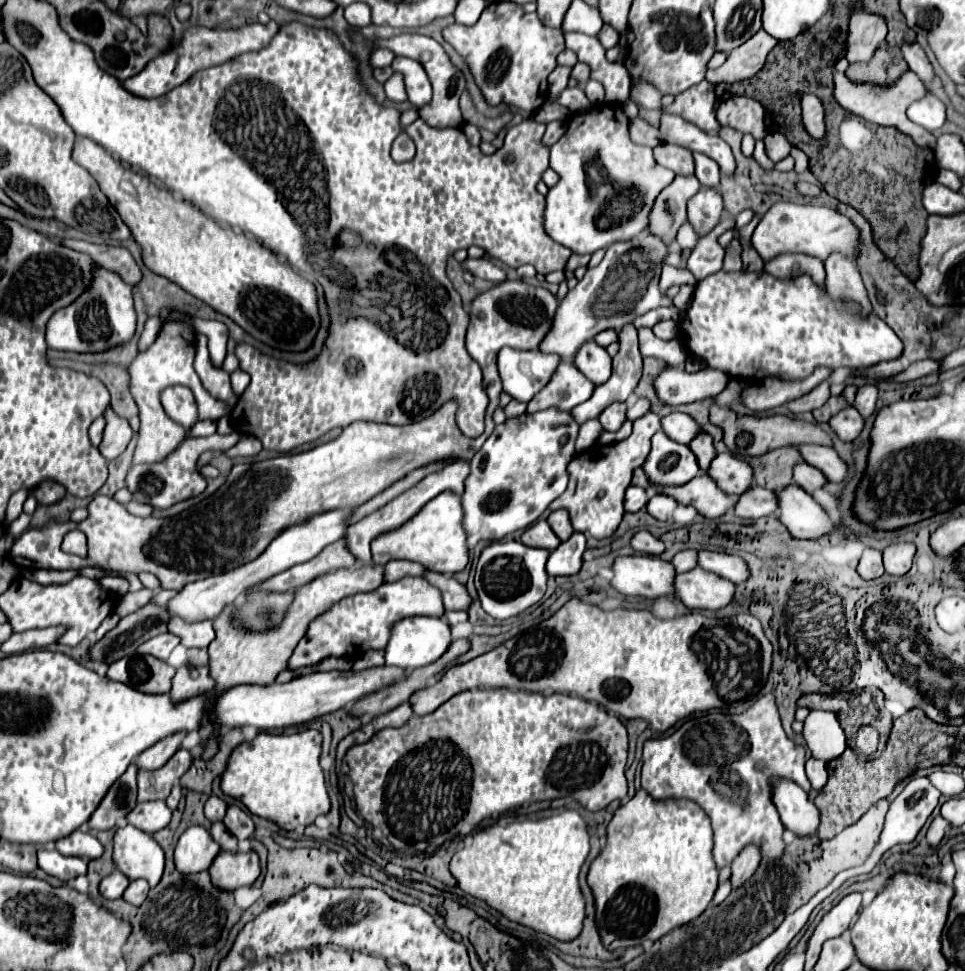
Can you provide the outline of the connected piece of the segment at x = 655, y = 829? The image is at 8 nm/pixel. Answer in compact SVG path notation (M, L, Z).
M644 789L622 805L610 825L608 843L592 861L588 885L596 899L596 923L606 949L626 949L650 939L656 941L670 929L700 917L718 889L718 867L712 857L714 831L704 809L690 799L654 799Z

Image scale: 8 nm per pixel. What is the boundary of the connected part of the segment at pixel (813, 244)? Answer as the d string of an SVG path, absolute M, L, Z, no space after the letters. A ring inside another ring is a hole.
M780 201L772 205L766 215L760 219L758 227L752 233L752 247L758 255L768 261L780 253L806 253L820 259L826 259L832 251L840 251L844 255L856 253L860 231L838 211L830 207L814 207L800 205L790 201Z

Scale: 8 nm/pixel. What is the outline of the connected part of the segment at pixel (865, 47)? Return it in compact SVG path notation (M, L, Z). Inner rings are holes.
M864 11L852 13L848 53L846 53L846 59L850 63L870 61L884 41L886 41L886 23L882 21L882 17L874 17Z

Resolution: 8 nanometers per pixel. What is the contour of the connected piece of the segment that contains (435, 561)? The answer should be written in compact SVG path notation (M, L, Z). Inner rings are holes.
M444 491L428 501L428 505L424 505L424 509L404 525L404 529L396 529L396 533L386 533L376 539L372 543L372 559L378 565L384 565L390 559L408 559L422 563L430 571L458 573L468 565L468 545L462 519L462 497L454 491Z

